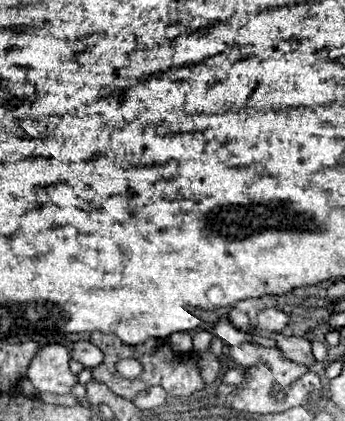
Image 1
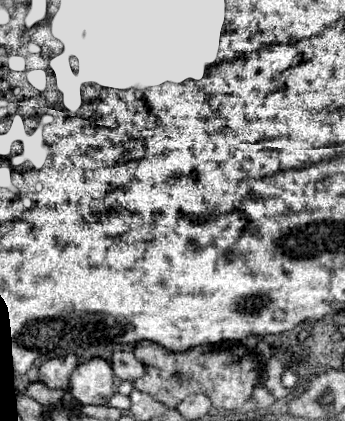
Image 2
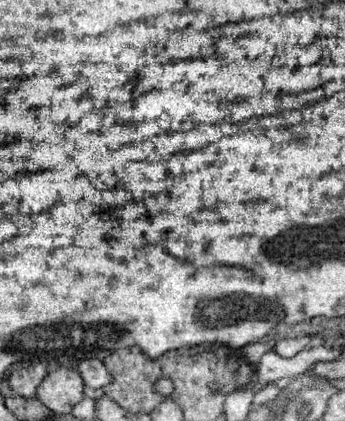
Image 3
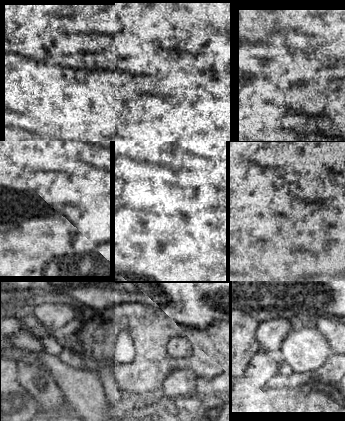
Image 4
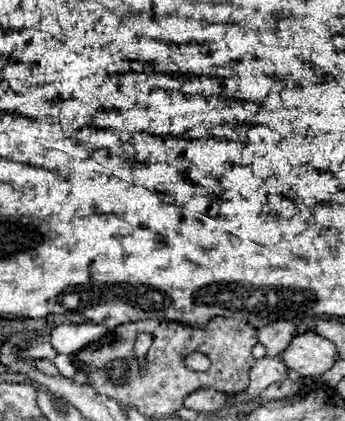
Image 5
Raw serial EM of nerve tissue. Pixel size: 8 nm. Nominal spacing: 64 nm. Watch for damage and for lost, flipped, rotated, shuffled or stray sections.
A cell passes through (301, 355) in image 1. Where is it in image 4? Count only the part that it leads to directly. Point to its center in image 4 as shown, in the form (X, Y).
(23, 340)

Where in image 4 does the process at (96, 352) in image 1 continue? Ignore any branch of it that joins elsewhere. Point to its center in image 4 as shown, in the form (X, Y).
(269, 334)

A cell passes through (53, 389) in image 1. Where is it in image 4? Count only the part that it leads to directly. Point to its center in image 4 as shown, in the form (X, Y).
(304, 350)

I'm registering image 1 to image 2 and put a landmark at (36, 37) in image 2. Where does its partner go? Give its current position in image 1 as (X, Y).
(11, 9)

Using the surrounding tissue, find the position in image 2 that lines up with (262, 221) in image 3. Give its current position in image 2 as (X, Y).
(289, 215)

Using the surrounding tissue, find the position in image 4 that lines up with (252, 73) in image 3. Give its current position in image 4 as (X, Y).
(93, 56)

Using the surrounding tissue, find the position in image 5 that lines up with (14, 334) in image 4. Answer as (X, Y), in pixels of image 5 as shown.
(29, 359)

